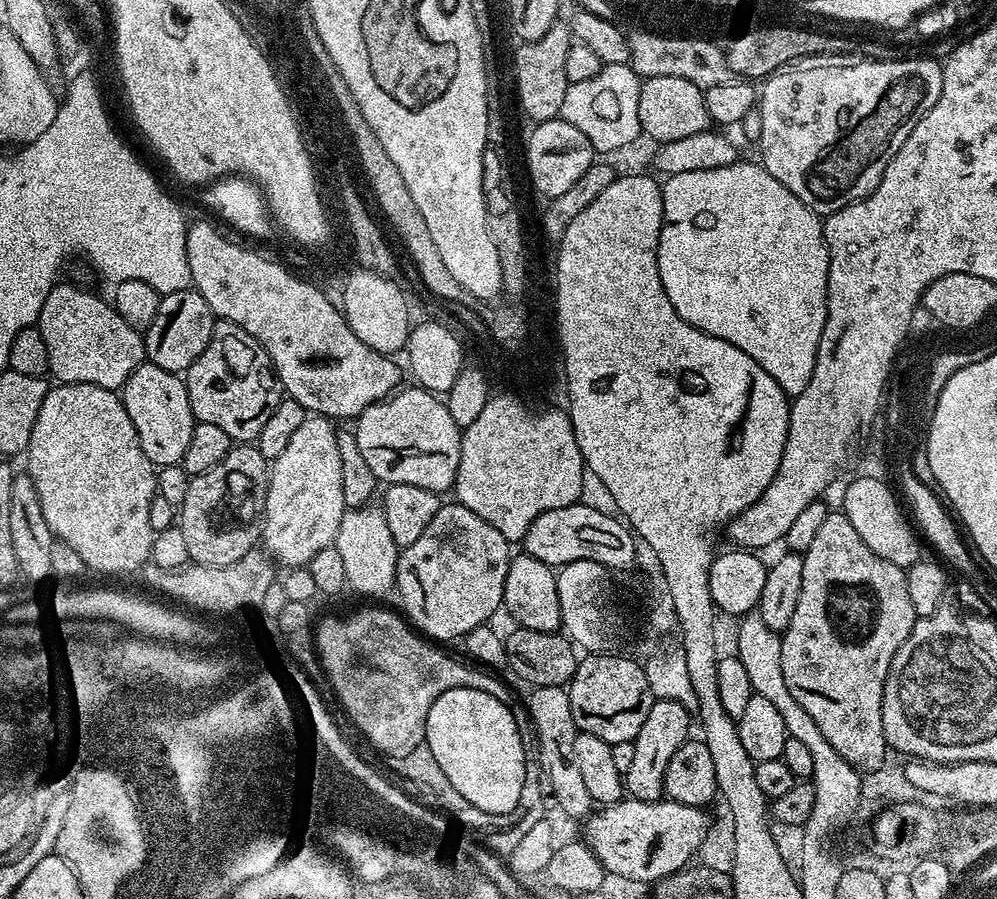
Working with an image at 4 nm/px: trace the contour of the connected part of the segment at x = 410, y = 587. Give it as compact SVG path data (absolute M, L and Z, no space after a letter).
M459 502L445 503L434 514L430 526L422 530L415 542L410 542L396 558L395 595L400 595L399 607L409 624L433 642L464 638L475 627L487 625L501 611L506 586L506 570L510 559L510 541L490 522L478 518L466 505Z

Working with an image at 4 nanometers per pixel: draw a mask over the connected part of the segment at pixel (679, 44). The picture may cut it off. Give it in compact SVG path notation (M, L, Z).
M639 32L627 35L629 58L637 76L641 78L686 78L686 82L694 82L701 90L710 86L723 86L726 82L738 79L736 72L730 70L730 62L726 62L724 49L712 40L699 40L696 36L672 36L658 32Z

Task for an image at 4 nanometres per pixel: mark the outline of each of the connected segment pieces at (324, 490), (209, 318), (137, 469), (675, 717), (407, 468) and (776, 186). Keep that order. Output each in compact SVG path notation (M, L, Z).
M310 416L295 431L289 445L269 467L268 486L262 505L260 538L268 546L267 553L280 556L283 567L305 567L319 550L335 543L338 526L344 517L347 504L342 494L342 460L338 453L337 429L327 417Z
M191 287L161 296L158 314L154 314L154 322L150 322L147 332L143 333L147 359L167 372L187 373L198 354L206 350L217 322L206 298L202 298L202 294Z
M61 384L49 387L46 398L42 398L42 410L38 410L38 418L34 418L34 430L30 430L30 442L26 453L28 459L27 476L34 482L34 490L38 490L38 502L42 504L42 514L50 526L53 537L59 543L70 546L78 554L85 569L105 572L108 576L124 576L127 572L139 573L149 563L152 554L153 530L150 526L150 502L157 496L157 469L148 461L142 446L138 442L138 434L134 430L134 422L130 422L130 414L126 414L123 399L113 389L94 386L93 384Z
M671 698L653 699L650 714L646 714L646 722L642 722L642 730L638 730L634 741L634 759L626 774L626 792L633 800L658 800L665 795L664 775L668 760L674 758L674 750L678 750L689 739L689 709Z
M401 387L388 399L371 404L363 414L355 417L354 431L358 450L362 450L362 458L366 458L370 470L374 470L377 481L385 485L422 486L422 490L444 494L444 491L447 488L449 491L456 482L462 430L456 425L454 418L450 418L447 403L439 395L429 392L426 388L411 387Z
M737 162L728 166L720 166L718 169L693 170L689 173L674 173L667 177L662 188L664 194L664 225L660 231L658 242L658 274L662 278L662 286L666 290L666 298L670 298L670 306L690 326L710 334L714 338L722 338L722 342L730 342L730 346L738 346L782 390L788 397L794 398L806 390L806 382L814 374L816 355L818 354L818 342L822 338L822 330L826 326L826 314L828 313L828 247L824 241L824 222L815 212L811 212L806 205L798 202L778 178L771 176L759 163L743 164Z

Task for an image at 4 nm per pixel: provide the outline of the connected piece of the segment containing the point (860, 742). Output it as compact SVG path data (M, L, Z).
M840 510L829 511L826 522L822 522L822 526L818 526L818 534L814 538L814 542L810 542L810 546L802 555L804 557L802 594L798 594L798 606L794 606L794 618L790 618L788 629L780 636L782 678L786 678L786 686L790 686L790 694L794 694L794 702L798 702L798 706L802 706L802 710L806 710L806 714L810 714L810 718L814 718L814 726L818 726L818 730L822 730L822 734L830 742L830 746L834 746L834 750L838 750L838 754L842 758L846 758L846 762L850 762L850 766L854 766L857 772L875 774L879 768L885 767L887 760L884 759L890 755L888 740L882 730L882 698L884 697L890 662L902 646L902 642L906 642L910 630L918 619L914 606L910 606L910 594L906 591L905 569L886 562L886 558L878 558L878 554L874 554L874 550L870 550L870 546L866 546L866 542L862 542L862 538L858 538L858 530L854 530L854 526L850 526L850 518L846 518L843 511Z

